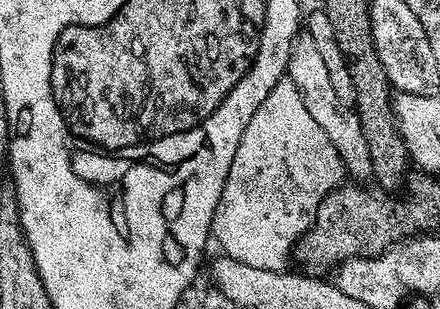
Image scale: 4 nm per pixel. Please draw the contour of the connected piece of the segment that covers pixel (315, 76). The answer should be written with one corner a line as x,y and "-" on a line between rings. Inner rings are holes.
299,31
298,37
292,42
286,76
294,83
296,90
300,90
300,98
304,98
308,114
312,114
314,121
320,125
320,130
328,134
332,146
336,146
336,154
340,154
343,169
349,175
351,172
354,175
351,177
355,181
369,181
374,174
372,154
368,154
368,142
364,142
364,130
360,126
360,118
357,111
351,110
344,101
336,98
336,89
332,86
324,58
320,55
320,49
317,48
310,32

